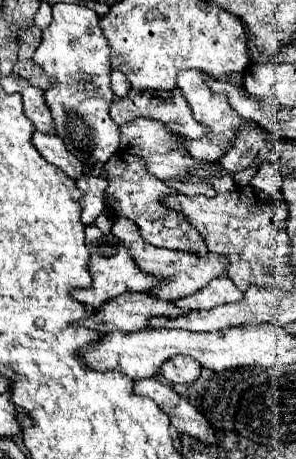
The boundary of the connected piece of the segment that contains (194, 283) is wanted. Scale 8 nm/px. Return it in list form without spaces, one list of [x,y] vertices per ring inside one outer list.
[[[123,216],[115,218],[115,224],[111,228],[111,232],[127,242],[127,246],[131,248],[131,256],[135,258],[135,262],[139,264],[141,270],[147,270],[149,274],[155,274],[157,278],[163,278],[163,286],[157,286],[153,290],[149,290],[151,294],[163,298],[163,300],[175,300],[175,298],[185,298],[189,294],[195,294],[197,290],[205,288],[211,280],[215,278],[221,278],[227,274],[227,266],[229,266],[229,260],[223,258],[221,254],[213,254],[213,252],[207,252],[205,256],[201,254],[189,254],[189,252],[181,252],[181,250],[167,250],[167,248],[157,248],[157,246],[151,246],[149,242],[143,240],[141,232],[139,232],[139,226]]]

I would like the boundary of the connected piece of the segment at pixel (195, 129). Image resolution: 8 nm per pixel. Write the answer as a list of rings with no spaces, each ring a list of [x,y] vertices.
[[[131,90],[129,96],[119,98],[113,102],[111,106],[111,118],[115,120],[115,124],[119,126],[127,126],[131,122],[135,122],[137,118],[153,118],[153,120],[161,120],[169,126],[169,130],[175,130],[179,134],[185,134],[187,138],[205,138],[207,136],[207,126],[203,126],[201,122],[197,122],[193,118],[193,112],[187,104],[187,100],[183,98],[183,94],[179,90]]]

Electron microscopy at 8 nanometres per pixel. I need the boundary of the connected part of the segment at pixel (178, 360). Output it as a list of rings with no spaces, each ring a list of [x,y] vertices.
[[[175,356],[163,362],[161,374],[171,384],[191,384],[201,374],[201,364],[191,356]]]

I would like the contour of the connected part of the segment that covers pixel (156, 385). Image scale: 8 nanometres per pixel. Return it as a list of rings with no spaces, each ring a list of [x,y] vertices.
[[[157,378],[135,382],[135,394],[151,398],[169,418],[177,434],[191,434],[201,442],[215,442],[215,430],[207,422],[205,414],[197,412],[185,398],[181,398],[169,384]]]

